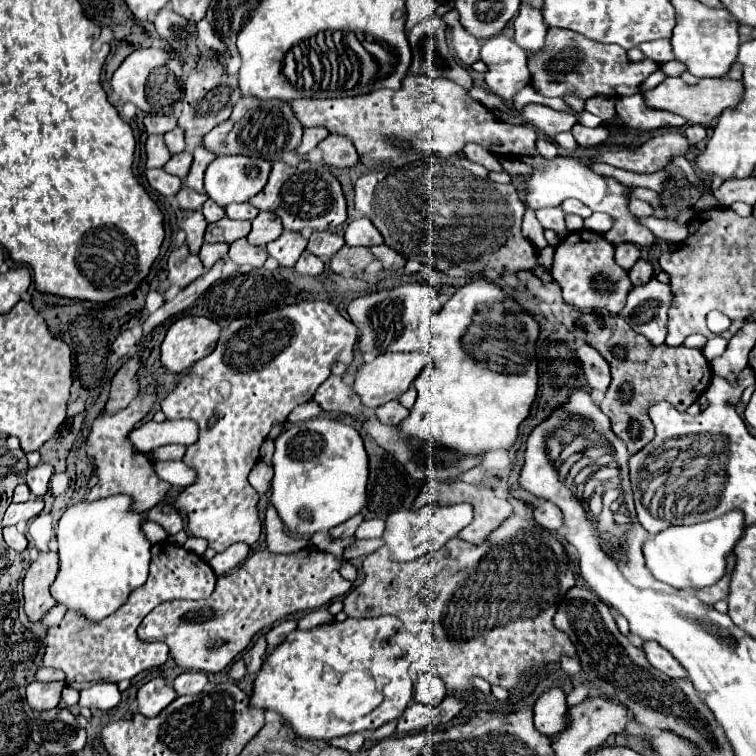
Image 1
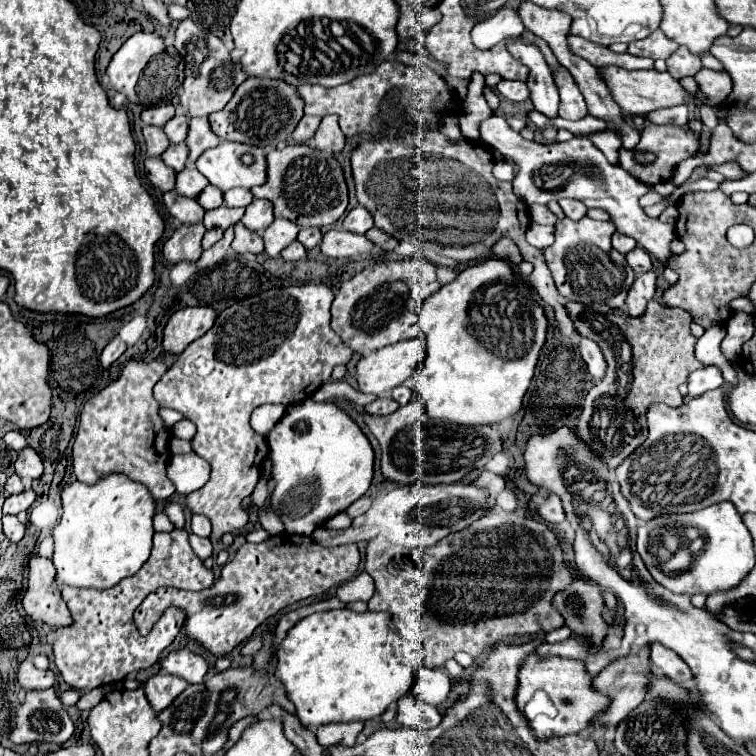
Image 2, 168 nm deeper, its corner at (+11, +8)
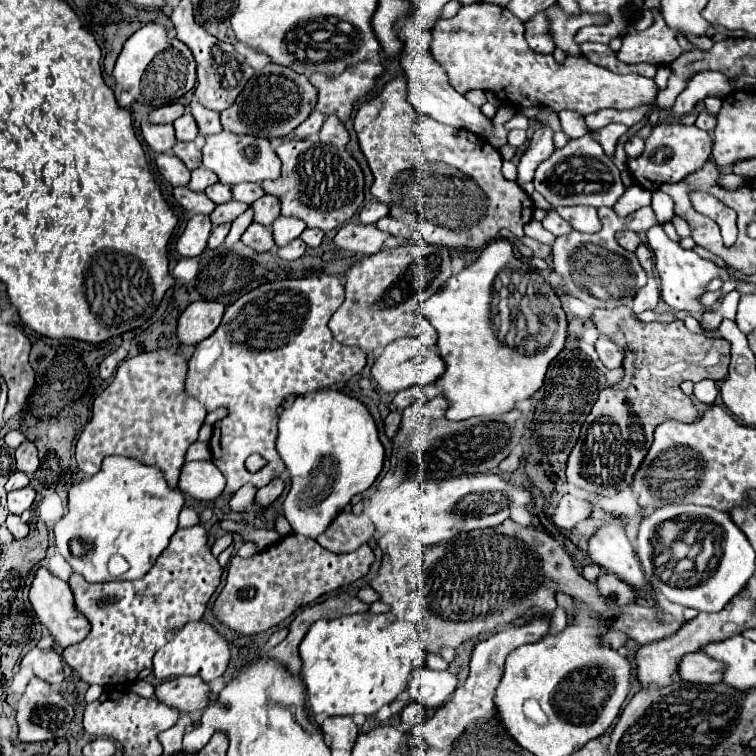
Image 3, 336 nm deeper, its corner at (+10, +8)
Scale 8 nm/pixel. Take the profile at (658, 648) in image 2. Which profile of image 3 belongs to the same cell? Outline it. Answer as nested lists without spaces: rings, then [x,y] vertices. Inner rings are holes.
[[[697,651],[681,657],[681,663],[677,665],[677,675],[689,683],[711,685],[721,681],[721,669],[723,669],[723,663]]]

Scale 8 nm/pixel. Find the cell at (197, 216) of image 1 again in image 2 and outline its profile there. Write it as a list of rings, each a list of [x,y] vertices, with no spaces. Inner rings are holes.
[[[176,191],[164,193],[164,203],[166,203],[170,215],[180,219],[182,223],[198,223],[204,217],[204,209],[200,207],[200,203],[196,199],[178,195]]]

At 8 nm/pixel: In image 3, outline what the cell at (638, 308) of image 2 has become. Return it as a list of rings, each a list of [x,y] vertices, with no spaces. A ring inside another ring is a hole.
[[[649,277],[647,285],[641,291],[637,291],[633,299],[633,311],[643,313],[647,309],[655,309],[657,303],[659,303],[659,283],[655,277]]]

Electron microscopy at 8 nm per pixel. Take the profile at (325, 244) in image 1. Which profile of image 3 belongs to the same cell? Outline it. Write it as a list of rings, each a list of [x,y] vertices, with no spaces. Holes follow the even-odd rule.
[[[305,229],[305,231],[301,233],[301,241],[303,241],[305,245],[309,245],[309,247],[319,247],[323,235],[325,235],[325,233],[323,233],[321,229]]]

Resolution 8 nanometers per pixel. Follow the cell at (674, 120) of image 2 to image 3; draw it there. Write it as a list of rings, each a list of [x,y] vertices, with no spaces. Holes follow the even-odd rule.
[[[717,71],[697,73],[691,77],[685,91],[677,97],[675,105],[669,109],[669,115],[673,119],[679,119],[679,117],[691,113],[693,107],[697,105],[697,101],[703,101],[705,97],[725,97],[731,91],[733,91],[733,85],[725,75],[721,75]]]

